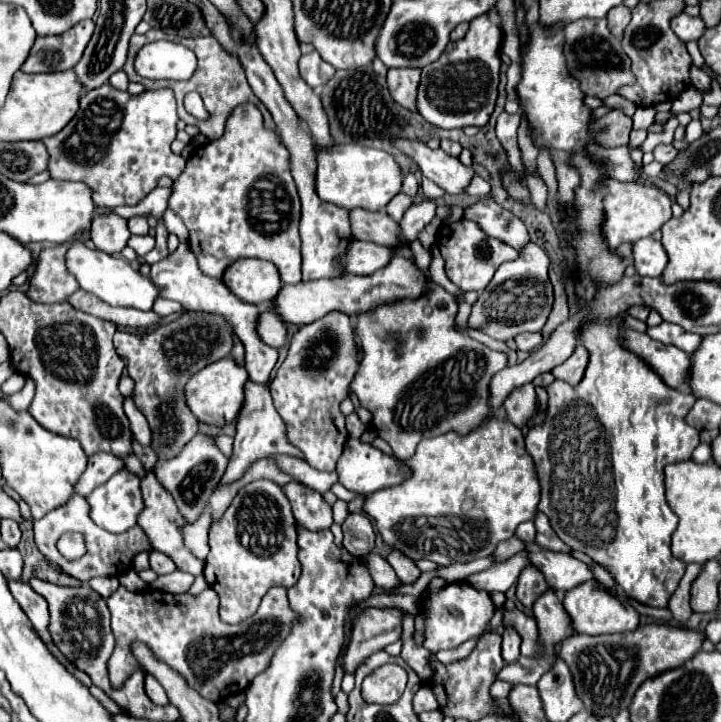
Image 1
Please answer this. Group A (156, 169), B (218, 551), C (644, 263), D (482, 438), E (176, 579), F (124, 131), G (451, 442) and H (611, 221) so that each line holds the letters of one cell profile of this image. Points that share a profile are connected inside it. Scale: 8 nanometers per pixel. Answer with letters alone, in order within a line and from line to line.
A F
B
C
D G
E
H

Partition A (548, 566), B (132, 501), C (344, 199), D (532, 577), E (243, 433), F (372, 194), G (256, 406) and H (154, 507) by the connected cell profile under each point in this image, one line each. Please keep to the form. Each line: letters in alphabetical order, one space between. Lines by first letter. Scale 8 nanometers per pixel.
A
B
C F
D
E G
H

